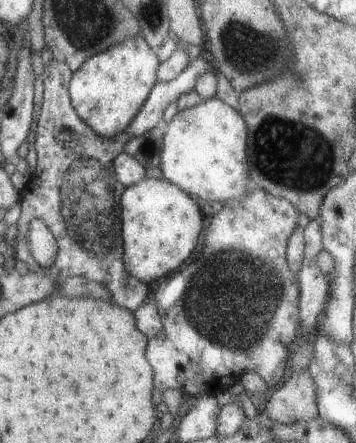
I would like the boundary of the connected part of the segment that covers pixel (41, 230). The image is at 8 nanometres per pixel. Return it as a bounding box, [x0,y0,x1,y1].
[27,219,57,268]

